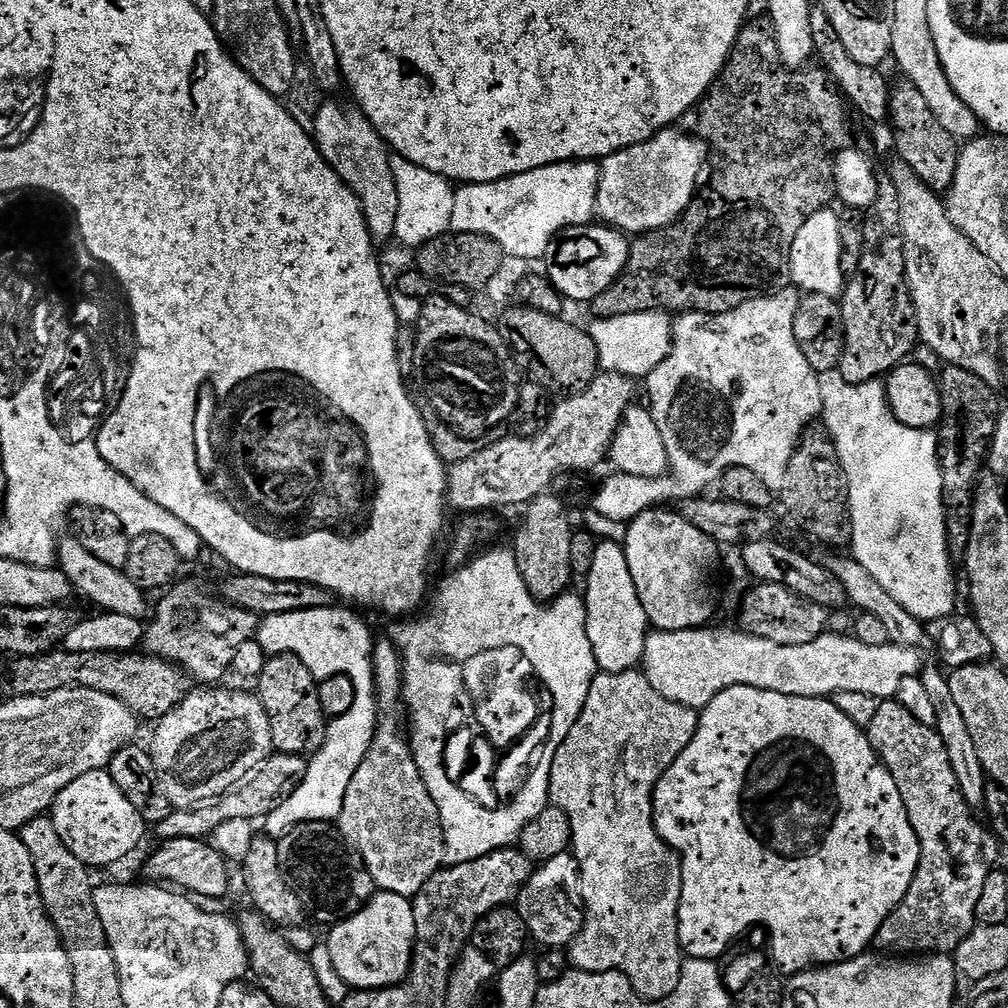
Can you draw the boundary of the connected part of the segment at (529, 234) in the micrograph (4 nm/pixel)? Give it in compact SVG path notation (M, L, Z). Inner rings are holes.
M578 160L542 166L489 184L465 184L456 188L452 228L488 236L498 242L505 257L540 262L558 233L593 223L599 181L600 164Z

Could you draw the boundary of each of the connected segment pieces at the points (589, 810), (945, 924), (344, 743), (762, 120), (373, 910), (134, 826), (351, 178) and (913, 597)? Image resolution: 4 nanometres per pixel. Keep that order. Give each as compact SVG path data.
M633 670L631 672L600 672L594 678L594 682L590 686L590 694L586 694L586 706L582 706L582 714L578 714L578 722L574 722L573 728L570 730L570 734L566 734L566 742L557 744L556 753L554 758L550 761L552 769L550 770L550 790L548 795L551 803L555 807L560 808L566 814L566 818L570 818L570 826L572 827L572 847L571 851L574 853L577 862L580 864L580 889L582 890L582 898L584 899L584 925L582 930L577 934L576 939L572 941L570 947L567 949L568 959L571 967L578 972L614 972L618 971L624 975L630 983L632 983L632 989L640 996L644 997L649 1002L655 1002L658 1000L664 1000L670 994L674 994L674 990L678 986L678 978L682 974L682 966L685 962L685 957L680 951L680 939L678 938L678 906L680 905L680 899L682 898L682 866L680 865L680 857L675 848L667 839L664 840L661 833L658 831L654 818L652 817L652 795L656 789L656 783L662 778L662 774L670 767L674 762L674 758L678 758L678 754L682 754L682 750L686 750L686 746L690 746L690 742L694 738L696 733L696 727L700 717L697 709L687 708L682 706L678 702L670 702L666 698L662 698L662 694L658 694L658 690L654 690L654 686L650 686L650 682L645 678L643 671Z
M890 699L880 703L874 714L874 722L870 722L866 731L873 750L894 778L898 794L902 794L910 826L914 826L914 834L918 834L920 843L920 861L918 870L910 882L910 890L906 890L902 902L876 931L875 947L880 947L877 949L884 954L955 953L960 943L977 925L978 898L993 867L988 847L994 844L994 837L981 821L980 825L972 817L975 816L973 809L968 807L966 798L962 798L958 778L954 778L954 766L950 766L950 754L946 754L946 746L942 746L942 738L936 733L935 728L918 722L918 718L914 718L914 714L906 710L906 706L897 704L895 699Z
M333 606L318 610L287 612L277 616L266 616L259 621L254 639L262 646L268 656L294 654L306 662L306 670L317 682L331 676L348 676L354 682L356 701L346 714L335 717L328 725L326 742L308 760L308 772L304 781L266 817L267 835L279 838L289 832L296 824L305 824L307 820L326 820L336 822L340 819L342 802L350 786L350 778L358 770L362 758L366 758L368 747L376 737L378 715L376 716L375 695L368 696L374 688L372 678L372 650L374 635L368 624L360 616L347 612L344 608Z
M752 22L745 23L734 42L732 54L728 57L728 62L721 70L719 78L713 82L707 96L698 105L698 113L700 112L698 136L708 145L709 153L714 157L714 164L716 160L716 169L712 172L712 181L709 182L708 188L701 187L699 189L691 206L673 224L653 232L637 235L631 241L628 261L620 277L610 286L606 286L606 290L602 290L602 294L598 294L590 302L590 308L593 312L591 315L595 319L622 318L622 314L642 314L643 312L666 312L669 314L705 312L711 316L717 316L742 306L747 300L757 300L759 296L770 296L774 292L781 292L783 288L792 284L791 247L794 246L798 230L801 230L812 214L827 209L832 204L831 200L837 199L832 162L839 152L853 143L852 128L848 125L850 108L840 89L832 83L823 67L805 66L799 70L786 67L778 54L778 42L775 35L767 27L764 28L755 28Z
M377 891L358 914L331 925L329 932L332 933L326 937L326 943L330 958L333 959L338 974L342 974L342 978L348 983L349 989L389 988L392 984L403 984L408 979L412 970L412 952L416 948L416 923L409 897Z
M101 770L82 774L82 778L74 778L66 790L58 794L52 803L50 815L54 822L54 830L58 830L58 838L66 842L66 850L74 854L89 868L107 866L118 858L125 857L135 847L143 845L146 825L144 819L130 806L130 798L118 790L114 778Z
M325 102L316 111L314 114L314 120L316 120L316 132L314 128L316 149L322 154L324 161L332 167L334 174L338 174L341 182L358 198L373 241L381 242L380 240L388 239L391 241L396 235L394 222L398 222L398 186L394 186L394 170L392 169L390 149L378 134L376 127L365 118L359 107L351 107L347 108L344 104Z
M839 370L819 373L819 377L822 402L824 403L822 423L827 428L828 433L831 434L832 440L836 443L838 458L840 459L840 465L844 467L844 479L848 485L848 513L852 516L851 555L862 566L866 566L868 573L877 580L878 586L882 586L882 590L886 590L886 594L890 594L890 598L894 598L894 602L898 602L898 606L906 606L906 610L910 610L910 614L914 614L914 618L927 622L953 615L957 611L956 580L952 577L954 560L953 557L948 555L948 535L946 534L946 522L944 521L946 509L944 507L944 499L940 497L942 492L942 474L940 473L937 433L926 428L902 426L902 422L898 422L898 418L894 418L894 414L890 410L888 389L883 379L871 380L865 384L851 384L842 378Z

